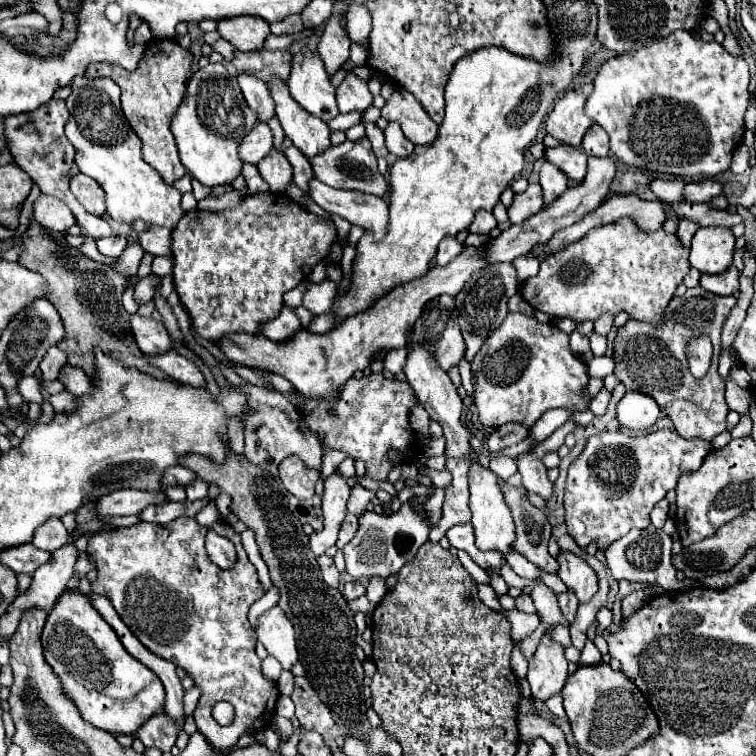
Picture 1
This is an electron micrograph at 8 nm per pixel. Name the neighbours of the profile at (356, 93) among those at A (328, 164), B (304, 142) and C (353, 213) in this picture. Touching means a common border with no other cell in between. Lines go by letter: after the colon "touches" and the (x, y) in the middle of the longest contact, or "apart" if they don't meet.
A: apart
B: apart
C: apart

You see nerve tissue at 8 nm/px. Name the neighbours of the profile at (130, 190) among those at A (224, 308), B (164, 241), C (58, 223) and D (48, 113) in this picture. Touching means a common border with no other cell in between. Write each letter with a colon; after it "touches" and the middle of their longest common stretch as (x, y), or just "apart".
A: touches (177, 222)
B: touches (161, 225)
C: apart
D: touches (65, 133)

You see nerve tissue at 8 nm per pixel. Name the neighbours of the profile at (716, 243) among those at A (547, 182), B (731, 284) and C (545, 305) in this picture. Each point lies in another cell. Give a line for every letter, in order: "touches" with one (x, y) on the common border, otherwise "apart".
A: apart
B: touches (717, 273)
C: touches (687, 258)

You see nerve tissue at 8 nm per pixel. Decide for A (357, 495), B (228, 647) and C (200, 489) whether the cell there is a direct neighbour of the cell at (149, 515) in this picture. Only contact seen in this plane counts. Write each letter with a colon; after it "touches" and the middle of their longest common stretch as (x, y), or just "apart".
A: apart
B: touches (169, 521)
C: touches (194, 500)

